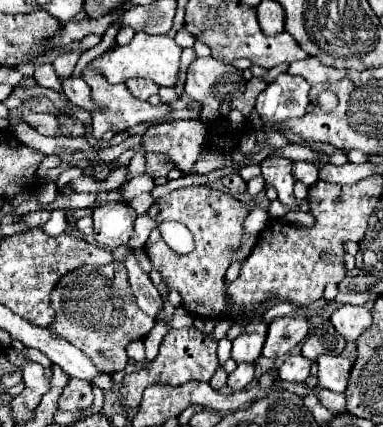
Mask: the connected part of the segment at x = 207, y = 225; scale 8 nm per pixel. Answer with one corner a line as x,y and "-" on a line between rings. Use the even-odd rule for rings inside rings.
191,185
183,189
175,189
167,195
163,195
159,201
151,205
147,211
149,217
153,217
157,223
163,221
179,221
183,223
191,235
195,237
195,249
187,255
181,255
173,251
161,237
161,231
155,227
145,243
145,251
151,259
151,263
161,271
167,287
177,287
179,295
183,297
183,309
189,311
195,319
225,319
231,317
233,321
241,321
251,315
251,311
243,311
237,317
233,317
233,301
229,299
225,291
225,271
231,265
233,253
241,247
243,235
245,235
245,219
249,215
247,203
211,189
207,185

